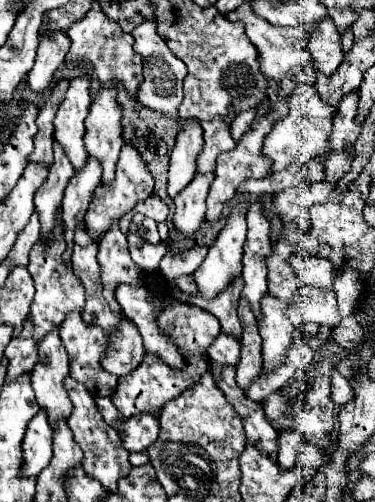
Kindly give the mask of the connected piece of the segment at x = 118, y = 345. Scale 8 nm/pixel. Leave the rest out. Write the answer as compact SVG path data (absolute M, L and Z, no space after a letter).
M120 320L114 342L106 342L106 358L102 358L102 368L122 378L130 374L142 358L144 346L138 328L130 320Z

